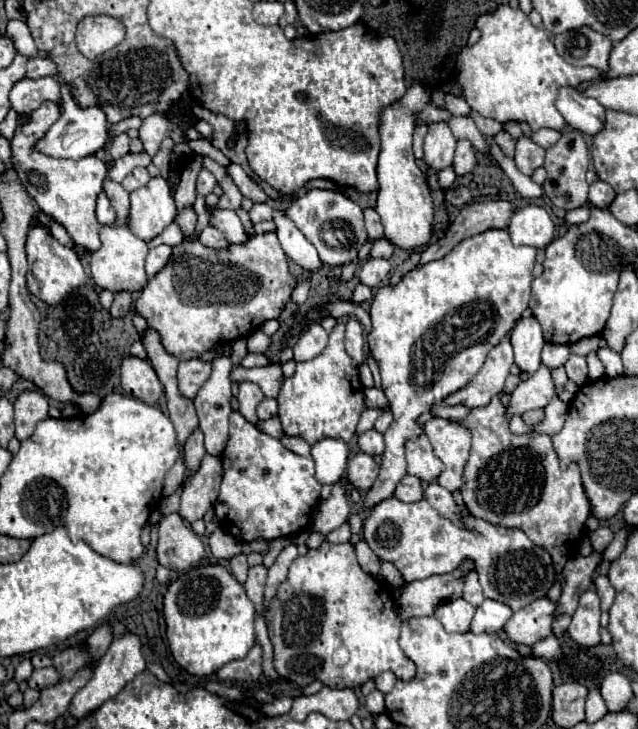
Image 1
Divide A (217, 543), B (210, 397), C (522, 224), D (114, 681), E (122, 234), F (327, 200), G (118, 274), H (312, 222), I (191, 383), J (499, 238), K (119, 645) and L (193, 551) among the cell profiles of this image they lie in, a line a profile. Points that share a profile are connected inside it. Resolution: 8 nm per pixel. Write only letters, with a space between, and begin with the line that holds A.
A
B
C
D K
E G
F H
I
J
L

